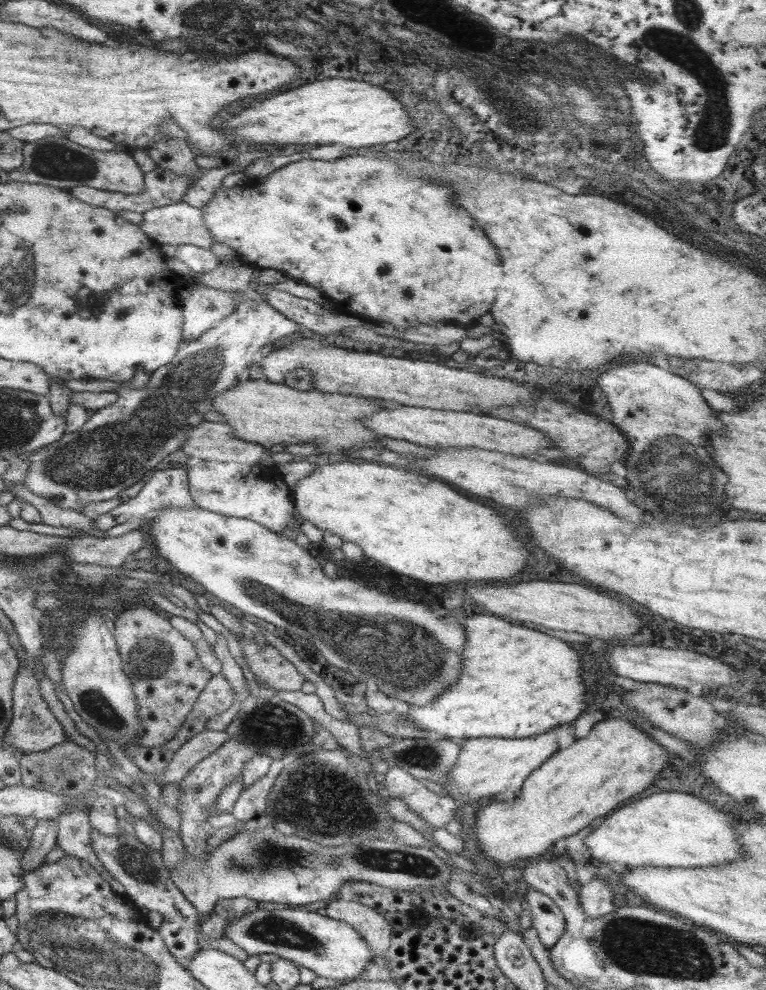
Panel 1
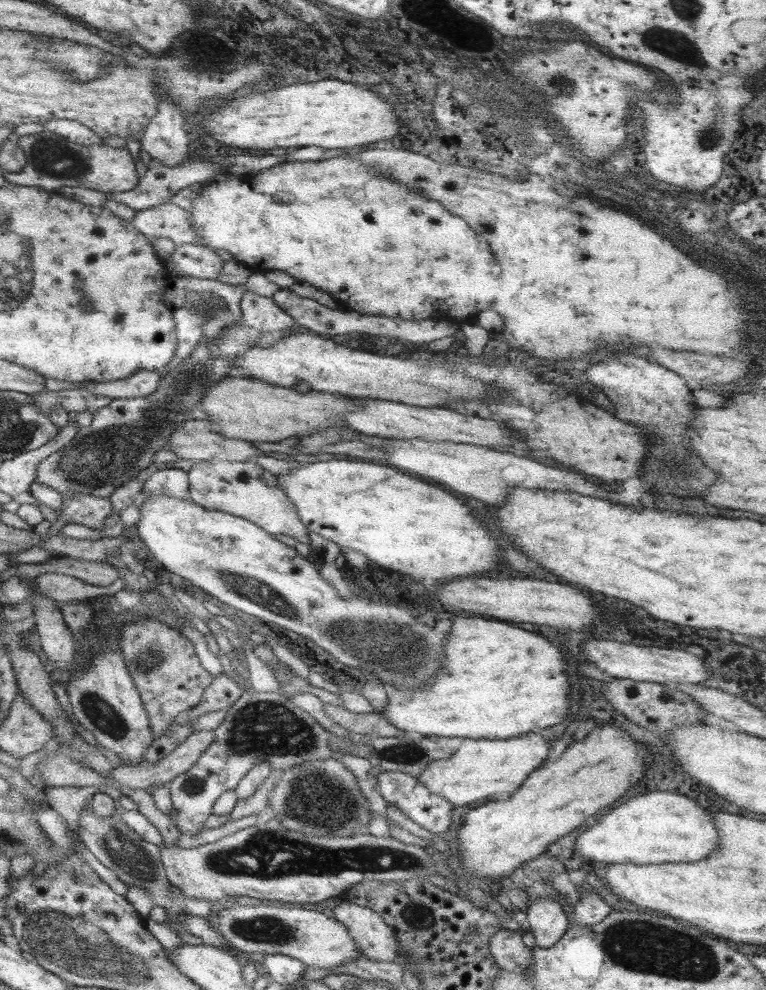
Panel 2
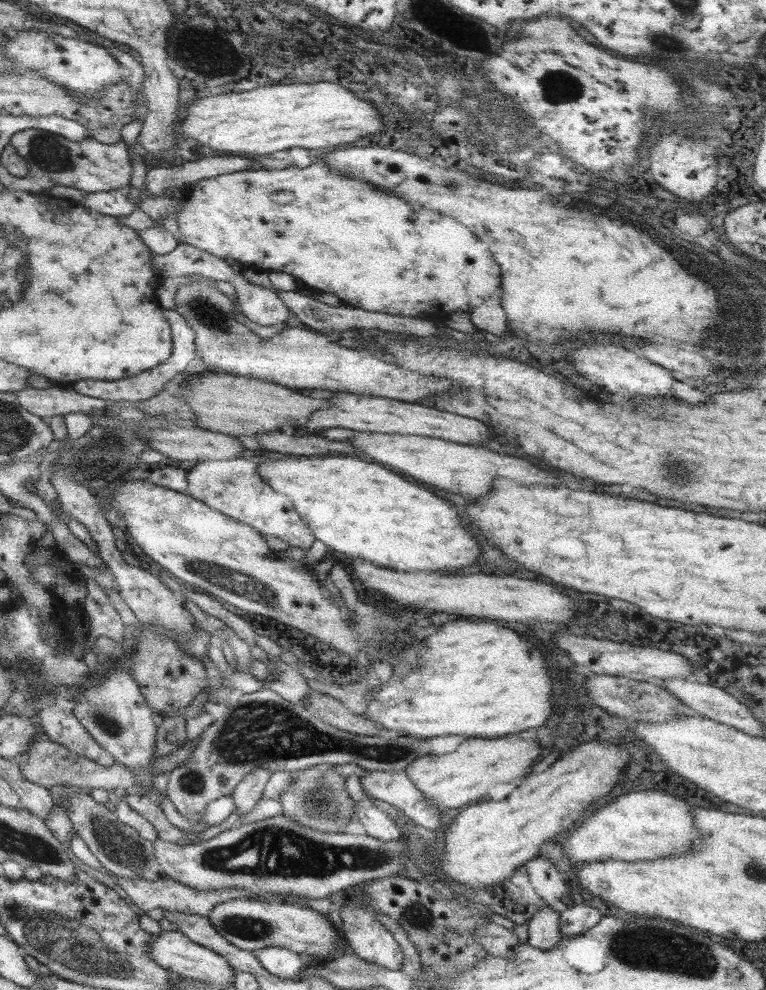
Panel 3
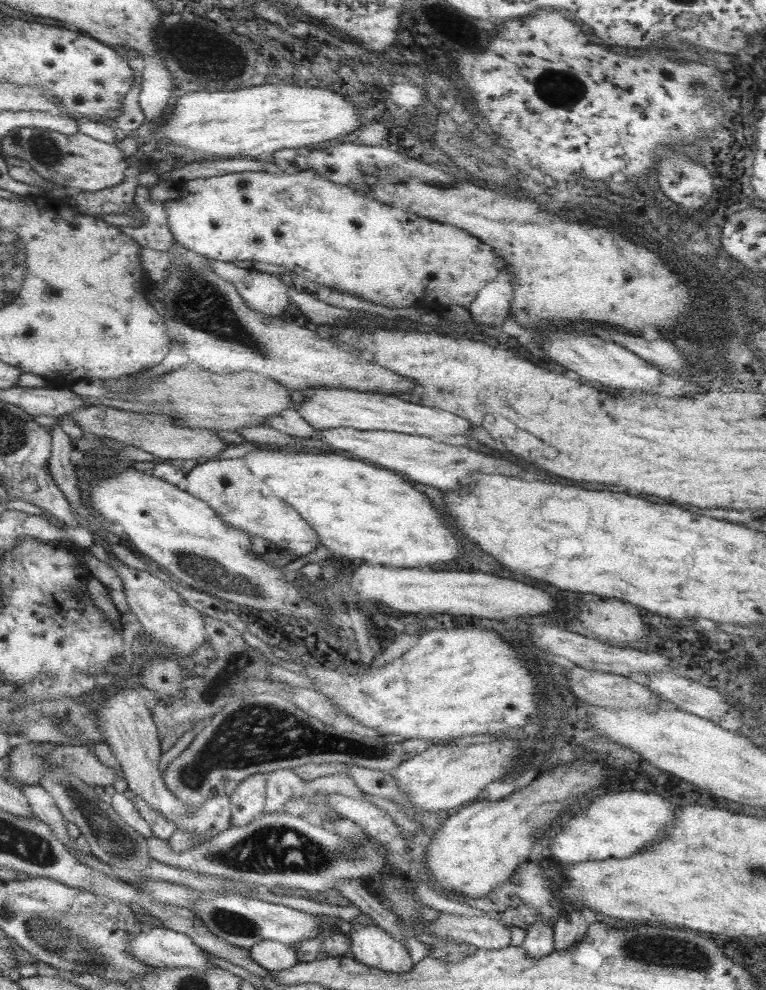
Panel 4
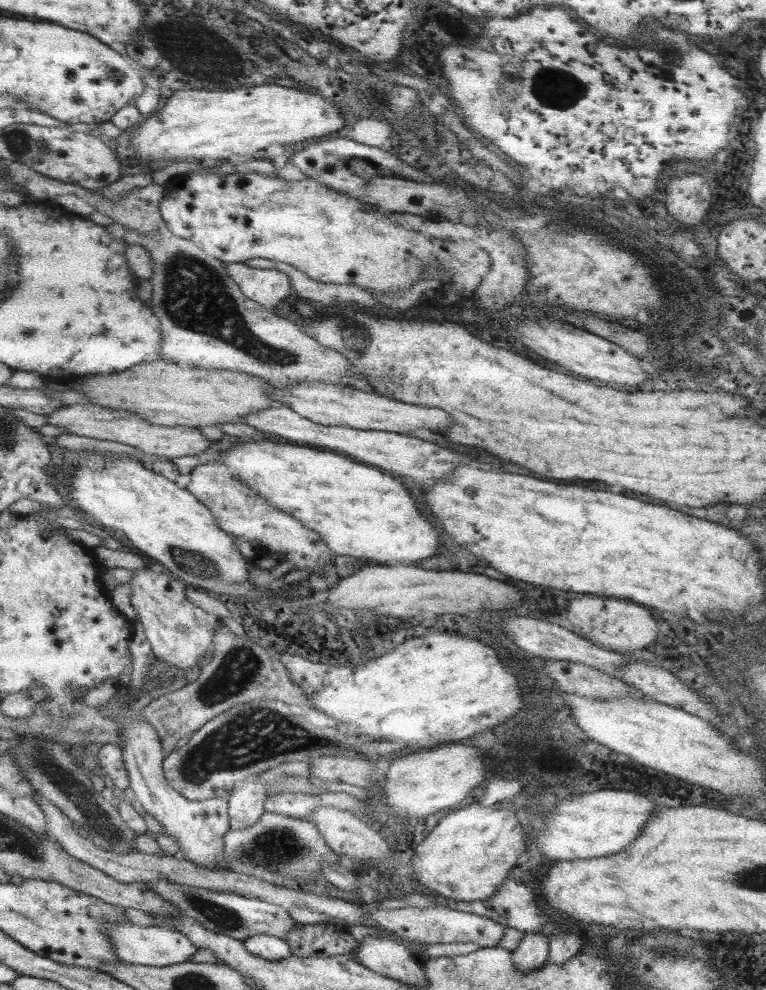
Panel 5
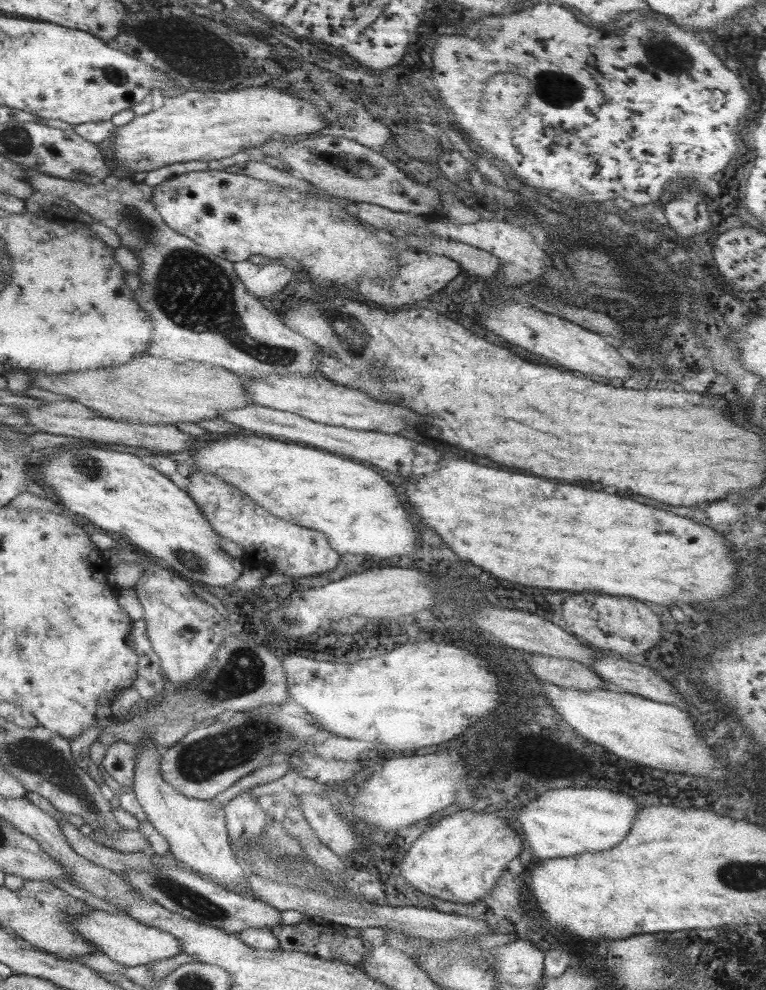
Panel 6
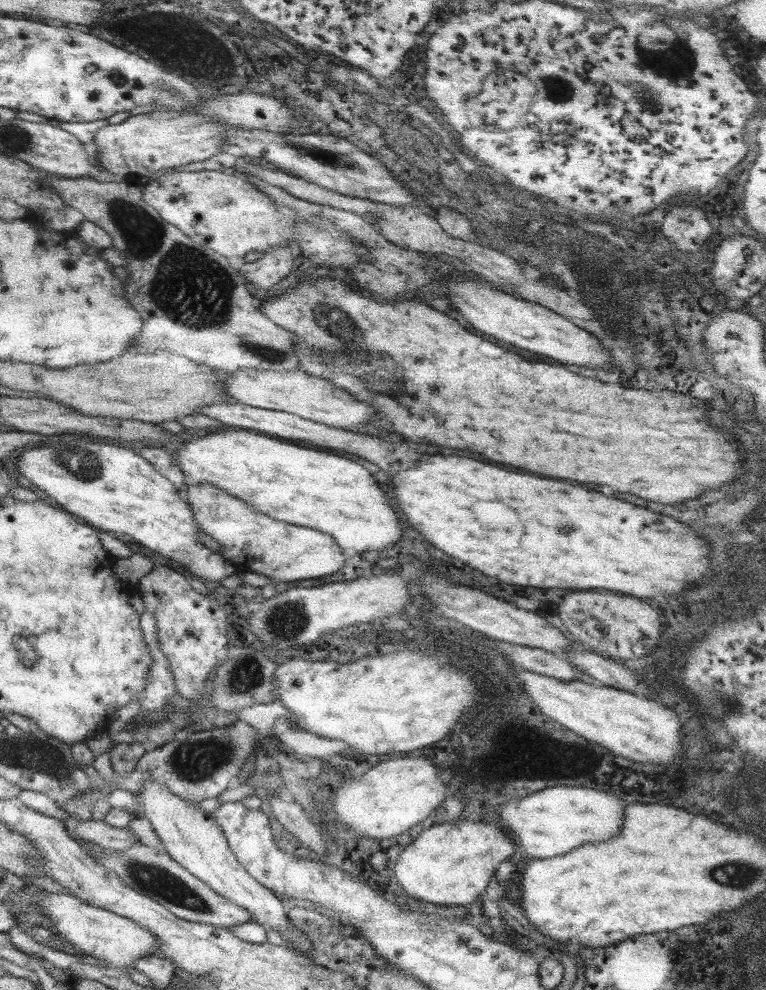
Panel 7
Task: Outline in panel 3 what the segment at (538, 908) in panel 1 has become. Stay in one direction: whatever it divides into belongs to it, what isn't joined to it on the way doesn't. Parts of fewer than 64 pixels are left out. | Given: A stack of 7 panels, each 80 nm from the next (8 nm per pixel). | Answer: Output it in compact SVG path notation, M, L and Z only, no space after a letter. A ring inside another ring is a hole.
M540 908L528 922L528 942L530 946L538 950L550 950L555 948L560 938L560 913L550 908Z

